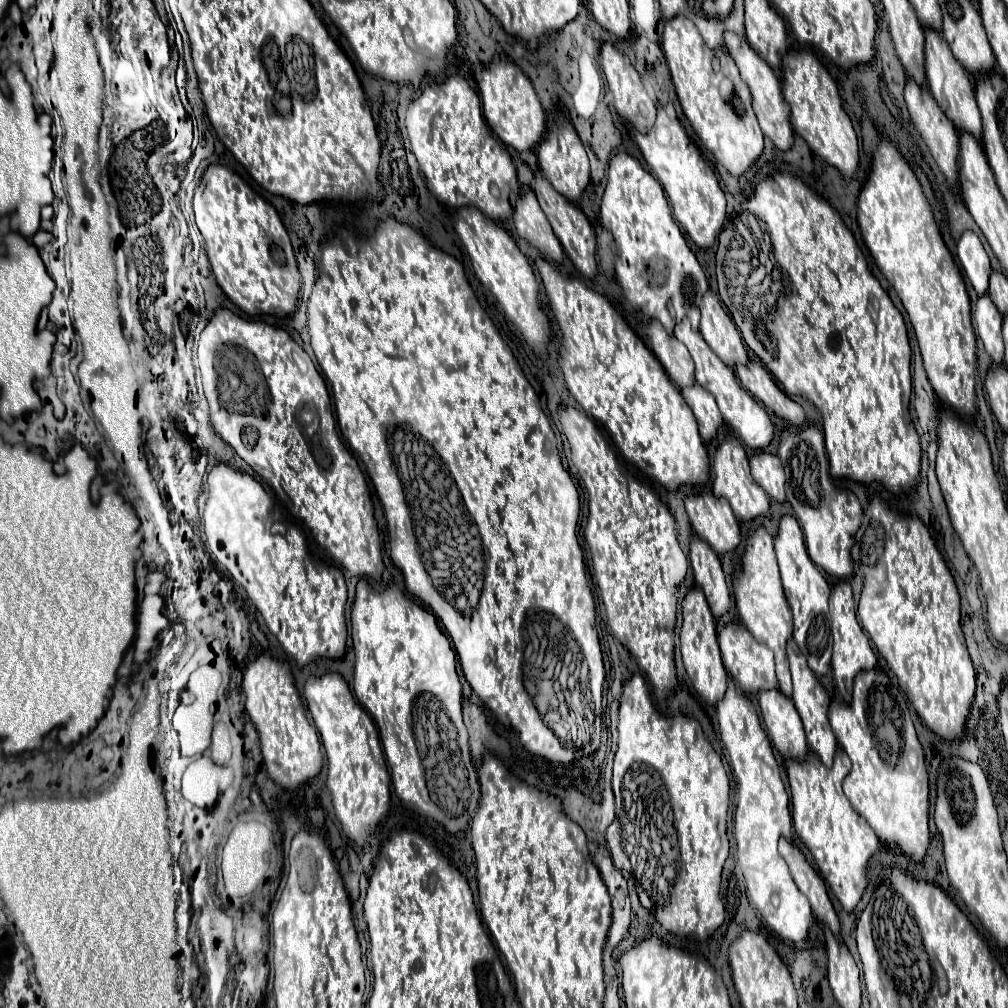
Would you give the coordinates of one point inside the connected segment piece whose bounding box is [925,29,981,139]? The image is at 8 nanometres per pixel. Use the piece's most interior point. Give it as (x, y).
(949, 84)

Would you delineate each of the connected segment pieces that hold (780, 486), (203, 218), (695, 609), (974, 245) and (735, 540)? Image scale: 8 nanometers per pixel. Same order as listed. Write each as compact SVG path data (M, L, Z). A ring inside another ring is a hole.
M757 453L751 457L751 475L779 503L785 501L785 473L777 455Z
M209 165L203 173L203 179L199 187L195 189L193 197L195 207L195 221L205 237L205 249L211 263L211 271L225 291L225 295L245 313L259 315L259 313L283 313L291 315L297 309L299 301L299 289L301 289L301 275L297 269L297 261L293 255L293 247L289 241L289 235L275 211L273 205L269 205L265 199L261 199L235 171L223 167L223 165Z
M693 587L683 599L683 625L681 625L679 639L681 639L683 665L685 665L685 671L693 683L695 691L701 695L701 699L705 703L715 705L727 689L727 671L721 663L721 653L719 653L717 633L715 633L715 619L703 597L703 591L697 587Z
M965 231L957 243L957 259L961 263L961 269L965 277L971 281L977 295L987 293L987 281L991 275L989 257L979 241L979 237L973 231Z
M711 493L691 495L685 499L685 509L695 535L709 543L717 555L733 551L739 545L739 523L727 499L717 499Z

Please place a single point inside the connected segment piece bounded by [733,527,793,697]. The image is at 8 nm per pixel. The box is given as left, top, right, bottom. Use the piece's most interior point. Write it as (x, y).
(761, 603)

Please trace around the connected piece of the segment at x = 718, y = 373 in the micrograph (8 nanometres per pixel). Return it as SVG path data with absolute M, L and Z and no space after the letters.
M681 319L675 323L675 333L673 333L681 343L685 343L685 347L689 349L693 361L695 361L695 381L707 389L709 393L713 393L717 405L719 405L719 411L725 419L725 423L735 431L735 435L739 435L739 439L751 447L751 449L765 449L771 439L773 439L773 423L769 419L769 415L765 413L765 409L745 391L741 389L733 369L729 369L713 351L711 347L705 343L705 339L701 337L699 331L691 331L691 325L689 325L689 319Z

